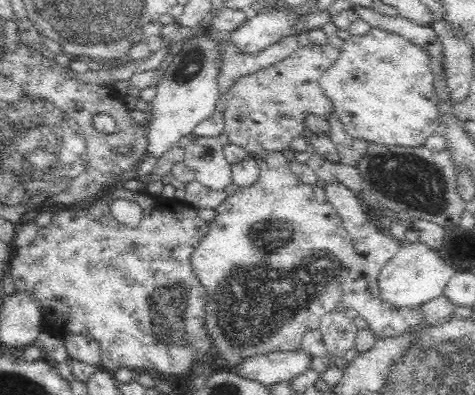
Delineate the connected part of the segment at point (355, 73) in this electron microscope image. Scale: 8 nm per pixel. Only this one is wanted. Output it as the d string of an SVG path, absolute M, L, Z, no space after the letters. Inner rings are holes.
M371 28L361 36L343 41L337 60L320 77L319 86L333 103L333 114L354 138L382 145L422 146L426 139L439 131L438 96L433 86L429 53L402 36Z

